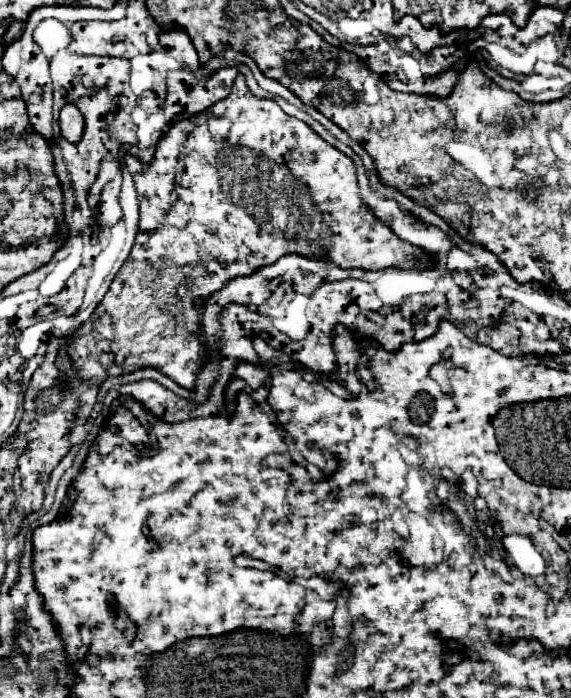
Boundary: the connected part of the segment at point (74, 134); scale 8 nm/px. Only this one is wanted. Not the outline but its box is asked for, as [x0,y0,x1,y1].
[59,104,85,142]

